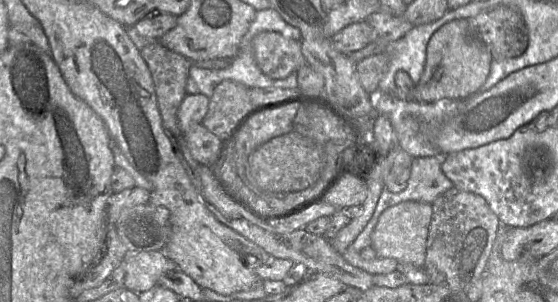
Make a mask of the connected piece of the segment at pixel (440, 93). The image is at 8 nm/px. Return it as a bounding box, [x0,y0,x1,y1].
[394,18,492,103]

